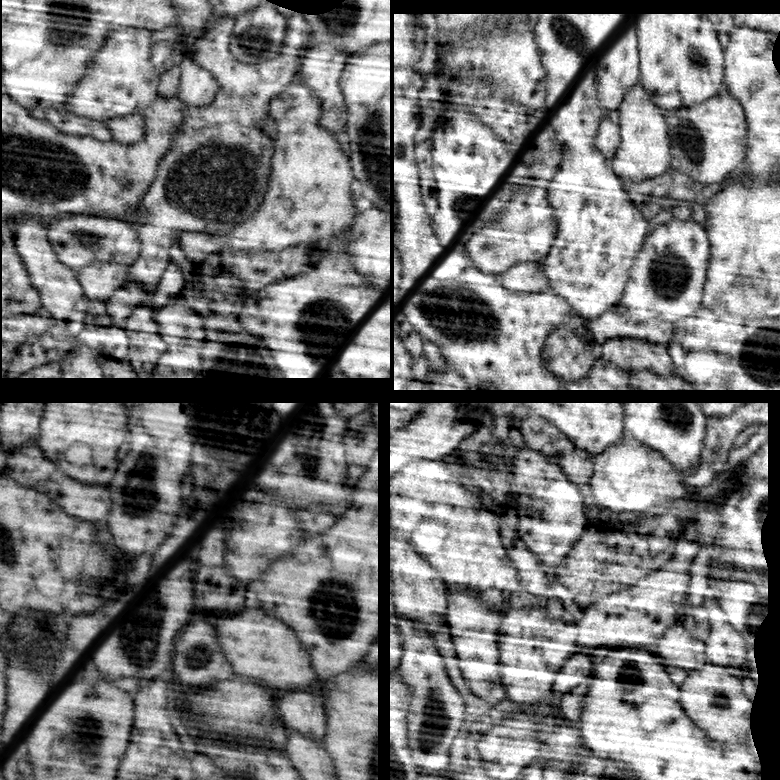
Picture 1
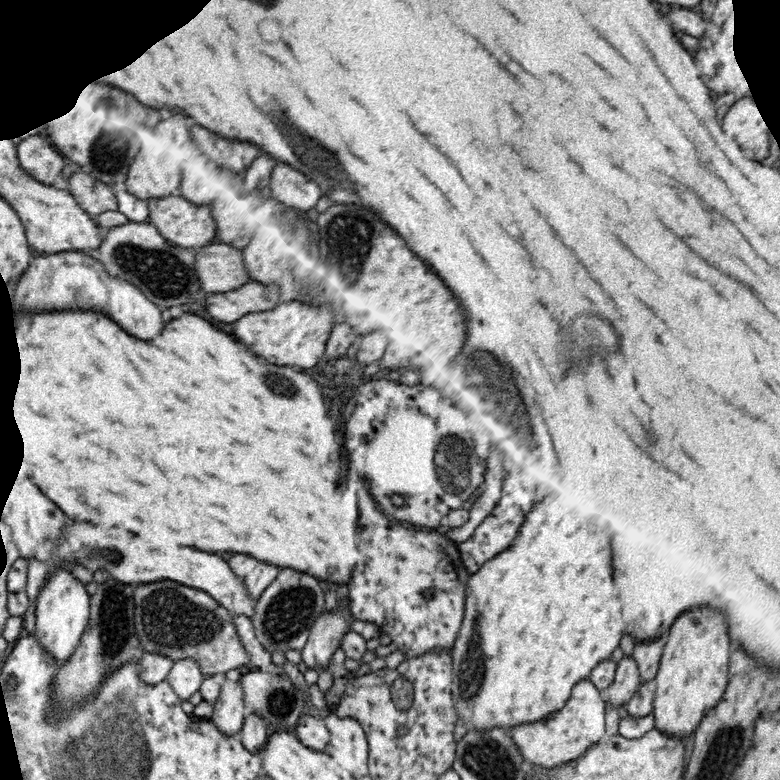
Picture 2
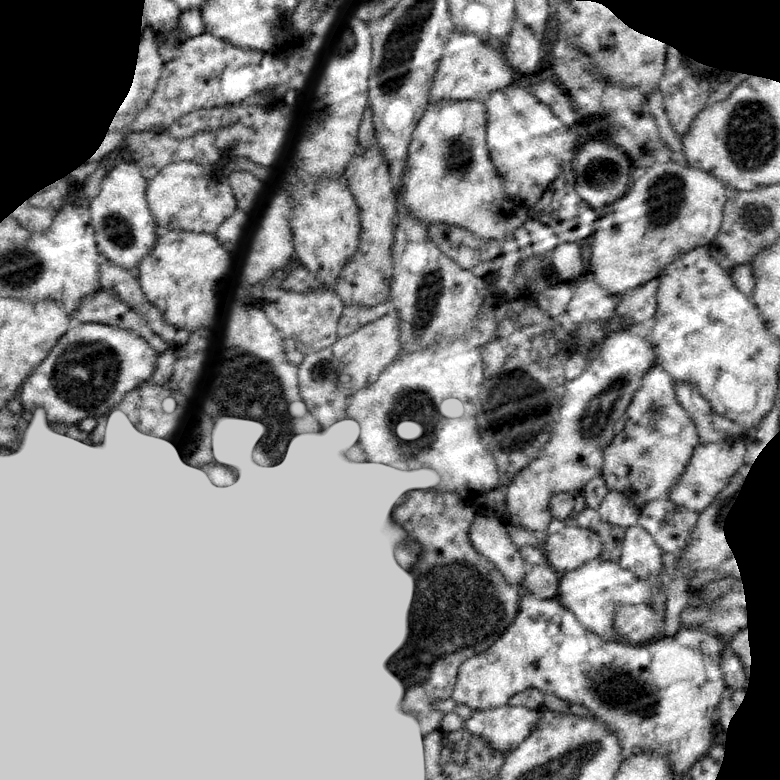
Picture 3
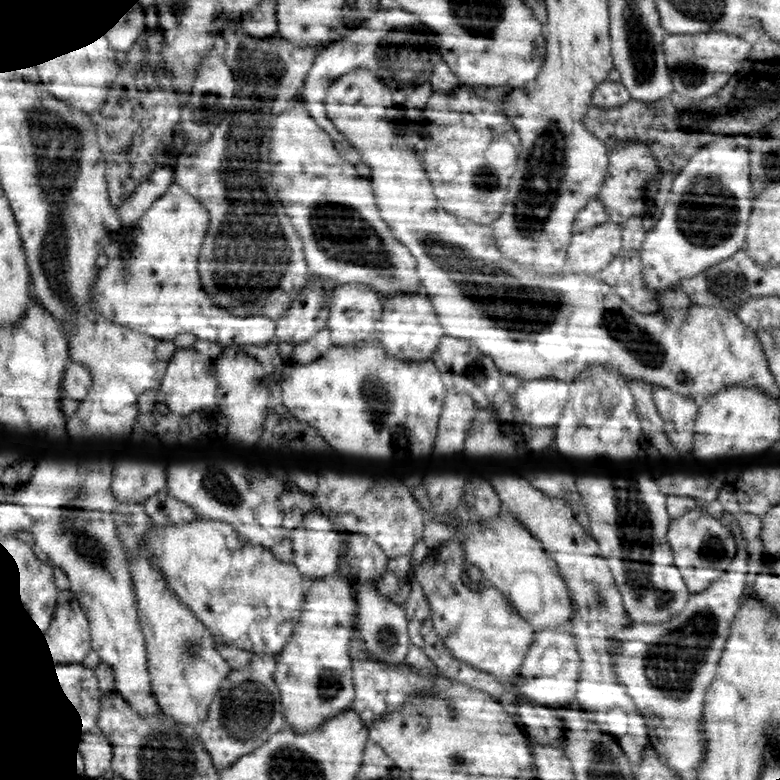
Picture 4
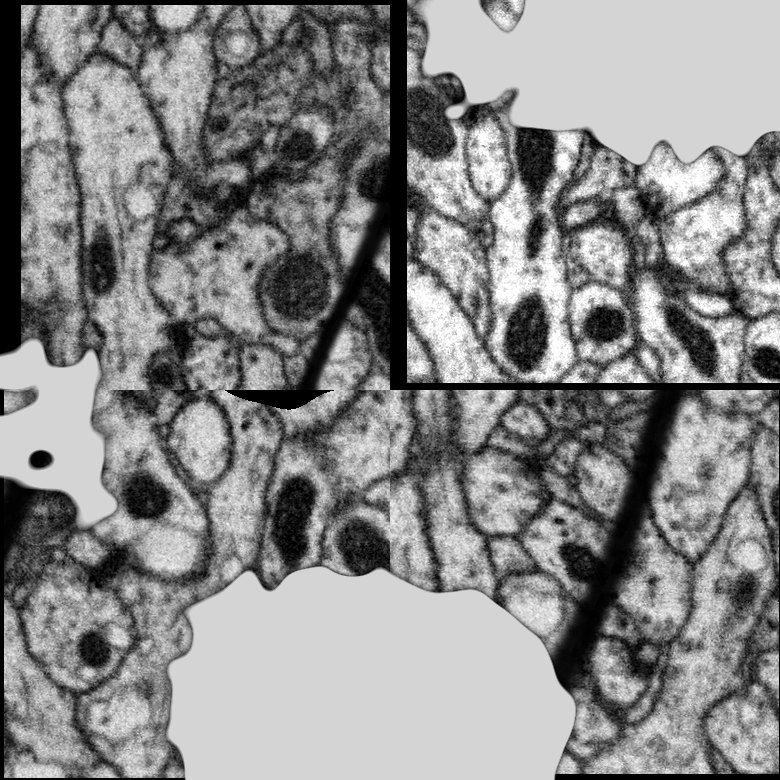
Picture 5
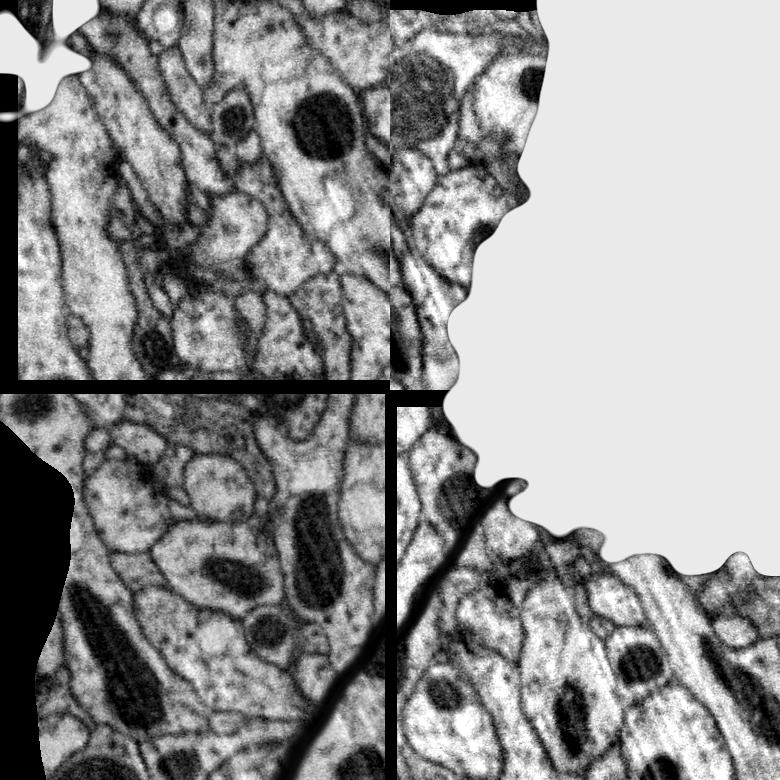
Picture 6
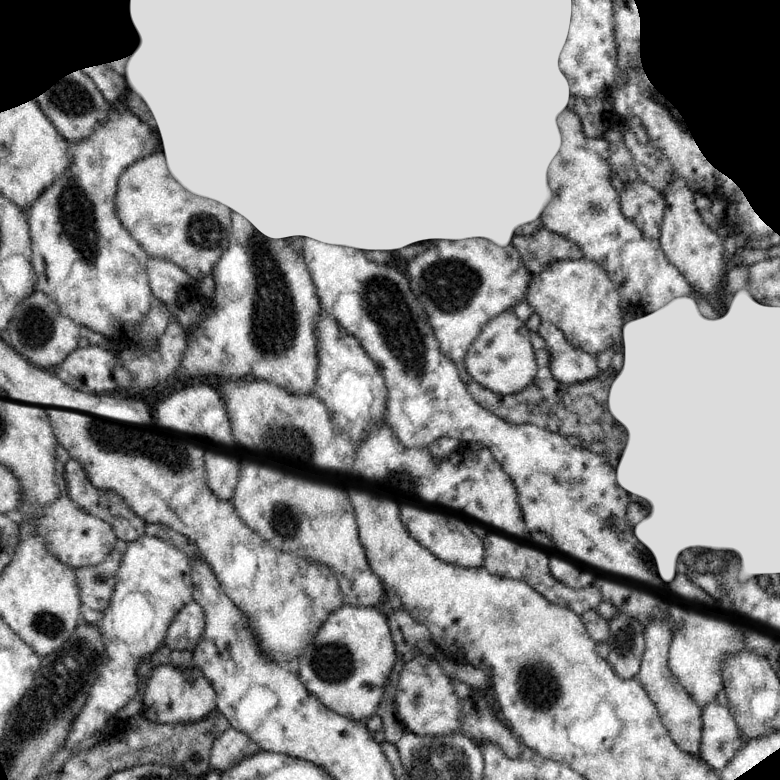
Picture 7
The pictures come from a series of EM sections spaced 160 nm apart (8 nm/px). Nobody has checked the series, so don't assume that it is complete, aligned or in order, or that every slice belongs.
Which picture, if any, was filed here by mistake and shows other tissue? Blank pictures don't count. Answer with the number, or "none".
2

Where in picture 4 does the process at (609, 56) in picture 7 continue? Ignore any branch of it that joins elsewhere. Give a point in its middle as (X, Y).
(95, 747)

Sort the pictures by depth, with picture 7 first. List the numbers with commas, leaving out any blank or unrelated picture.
7, 6, 5, 4, 3, 1

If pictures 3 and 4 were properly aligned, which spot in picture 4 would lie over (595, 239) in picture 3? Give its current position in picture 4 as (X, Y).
(350, 585)

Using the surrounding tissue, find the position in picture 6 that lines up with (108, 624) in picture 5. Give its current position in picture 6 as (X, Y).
(492, 210)

